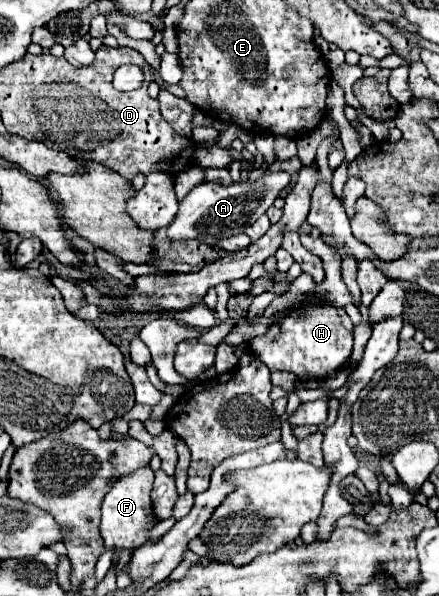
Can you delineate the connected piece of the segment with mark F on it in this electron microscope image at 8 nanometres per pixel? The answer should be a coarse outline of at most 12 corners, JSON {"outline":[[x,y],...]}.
{"outline":[[150,466],[112,482],[102,500],[108,548],[138,548],[152,514]]}

